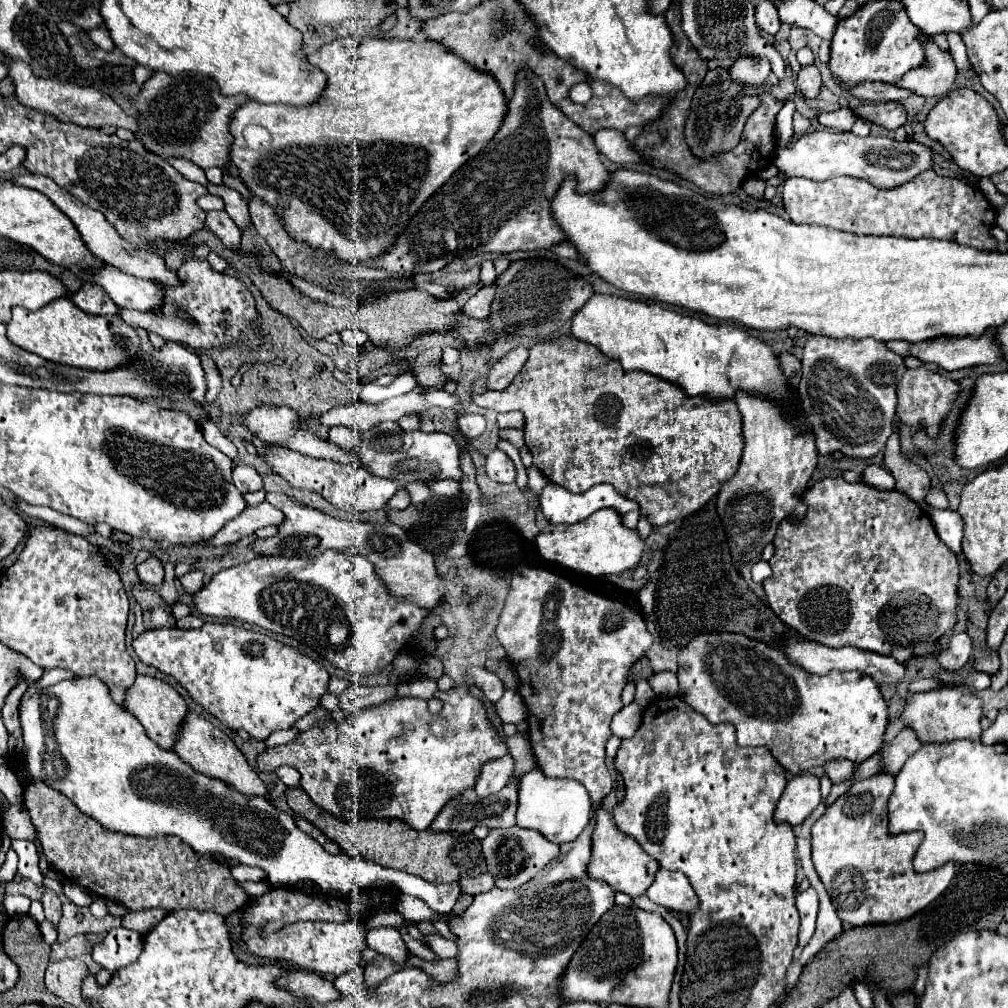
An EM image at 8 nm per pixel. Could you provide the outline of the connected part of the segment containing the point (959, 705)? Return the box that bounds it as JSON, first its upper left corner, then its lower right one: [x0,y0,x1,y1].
[883,686,983,746]

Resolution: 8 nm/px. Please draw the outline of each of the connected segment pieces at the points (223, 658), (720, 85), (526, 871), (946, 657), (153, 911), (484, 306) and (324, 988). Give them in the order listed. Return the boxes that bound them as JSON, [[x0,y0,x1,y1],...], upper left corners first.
[[133,622,329,740],[685,68,759,158],[483,828,559,890],[939,634,973,670],[121,908,165,934],[461,284,495,320],[279,970,341,1006]]

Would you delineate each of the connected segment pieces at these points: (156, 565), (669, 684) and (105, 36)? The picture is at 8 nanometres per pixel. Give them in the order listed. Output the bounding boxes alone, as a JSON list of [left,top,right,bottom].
[[137,556,165,586],[649,672,677,698],[89,26,115,52]]

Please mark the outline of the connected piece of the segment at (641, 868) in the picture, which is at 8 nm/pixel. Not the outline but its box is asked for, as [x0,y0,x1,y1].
[589,810,661,898]

